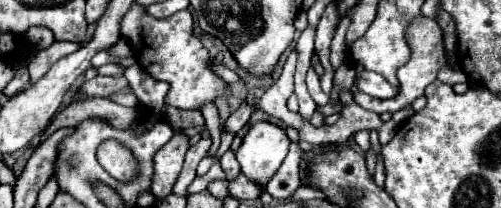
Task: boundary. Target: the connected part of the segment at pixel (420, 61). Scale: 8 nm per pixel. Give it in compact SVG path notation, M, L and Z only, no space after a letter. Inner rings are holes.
M418 18L412 28L408 30L408 40L410 40L410 46L412 46L412 60L405 64L397 71L397 78L400 83L400 94L396 98L390 98L390 100L378 100L378 98L372 98L368 94L354 94L354 100L356 104L360 104L362 108L370 110L370 112L376 112L376 114L384 114L384 112L398 112L406 106L410 106L418 96L424 94L424 88L436 80L436 72L440 66L448 66L446 64L446 56L444 56L444 42L442 42L442 30L438 28L438 24L430 18Z

